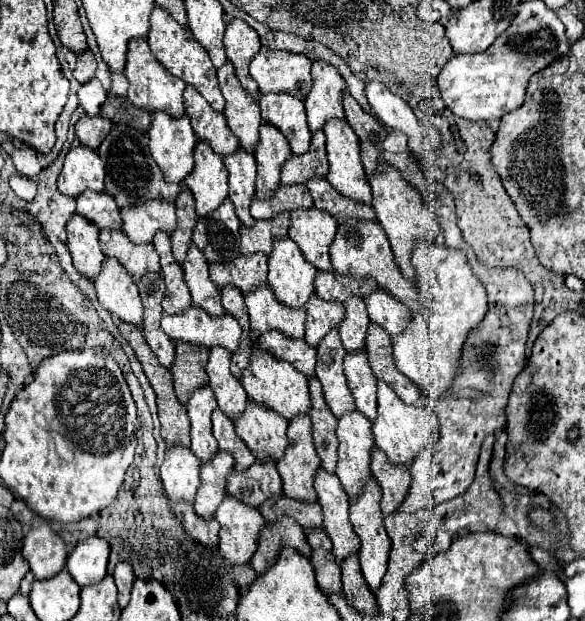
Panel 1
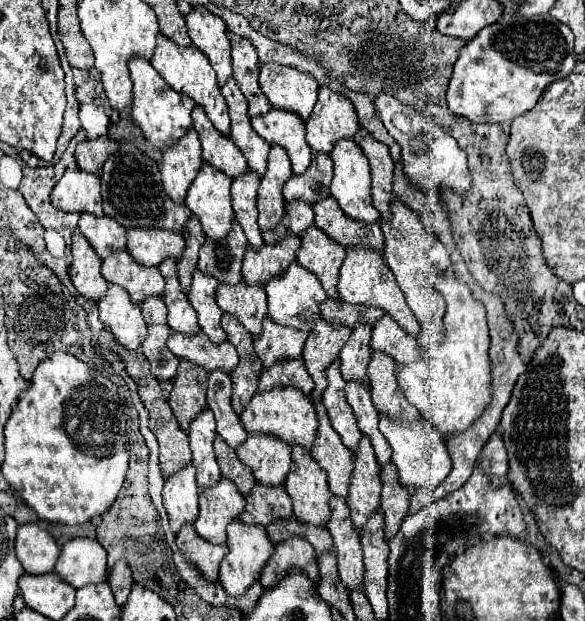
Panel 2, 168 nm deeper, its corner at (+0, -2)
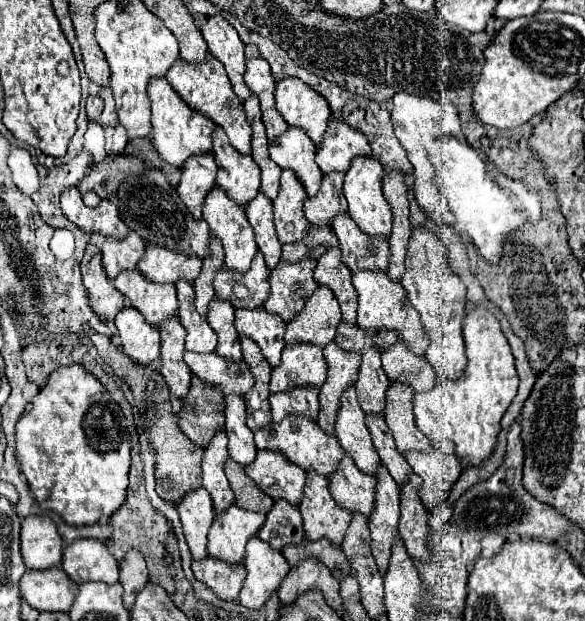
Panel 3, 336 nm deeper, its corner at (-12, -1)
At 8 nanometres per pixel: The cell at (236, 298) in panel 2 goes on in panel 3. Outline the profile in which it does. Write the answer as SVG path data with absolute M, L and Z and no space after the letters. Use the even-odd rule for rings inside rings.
M235 310L235 328L241 336L251 338L263 352L271 368L281 362L285 348L285 322L265 310Z

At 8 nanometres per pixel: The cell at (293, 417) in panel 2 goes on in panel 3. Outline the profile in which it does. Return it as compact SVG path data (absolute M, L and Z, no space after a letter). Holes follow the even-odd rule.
M283 418L283 422L271 424L259 432L255 432L255 446L259 450L281 452L289 462L297 464L305 472L313 470L325 478L329 478L337 470L341 458L345 456L345 450L339 446L339 440L335 436L323 434L323 430L309 418Z

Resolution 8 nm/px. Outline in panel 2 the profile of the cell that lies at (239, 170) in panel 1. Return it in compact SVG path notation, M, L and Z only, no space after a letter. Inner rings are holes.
M247 169L243 175L235 177L233 185L231 185L235 219L241 223L243 231L253 247L259 247L263 243L261 231L257 227L257 207L255 207L257 187L259 187L259 175L251 169Z

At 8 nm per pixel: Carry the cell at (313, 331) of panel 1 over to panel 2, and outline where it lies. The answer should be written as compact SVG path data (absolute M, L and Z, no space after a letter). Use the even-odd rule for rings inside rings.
M321 317L315 321L303 347L303 359L307 371L315 381L315 389L311 391L313 399L321 397L323 389L327 387L325 369L339 357L339 351L343 343L349 339L349 335L351 335L349 327L343 327L339 323L329 323Z

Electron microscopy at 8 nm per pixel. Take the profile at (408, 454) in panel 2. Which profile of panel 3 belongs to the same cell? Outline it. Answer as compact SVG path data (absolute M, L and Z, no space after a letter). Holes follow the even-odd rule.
M451 446L445 448L445 452L433 448L429 454L411 450L405 454L405 460L413 468L413 472L423 480L421 500L429 512L449 498L451 488L459 480L463 470Z

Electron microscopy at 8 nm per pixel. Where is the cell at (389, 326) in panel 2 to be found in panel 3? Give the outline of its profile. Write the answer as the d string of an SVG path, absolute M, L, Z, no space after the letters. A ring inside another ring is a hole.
M395 342L391 350L385 350L381 360L389 382L407 384L413 388L413 392L427 392L435 384L435 372L431 366L427 366L427 360L415 358L415 354L411 354L403 342Z

